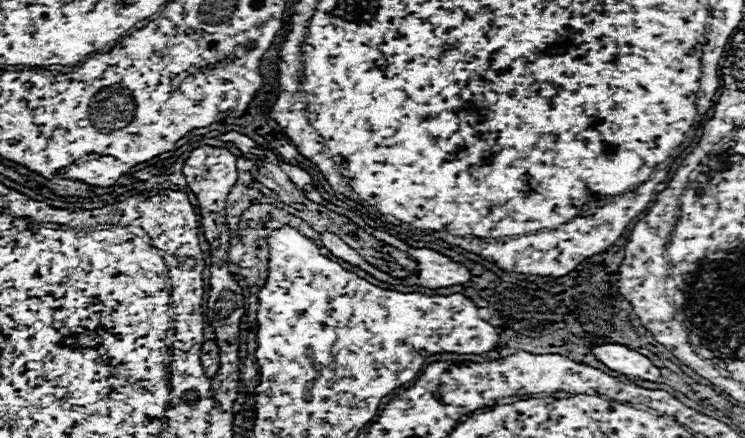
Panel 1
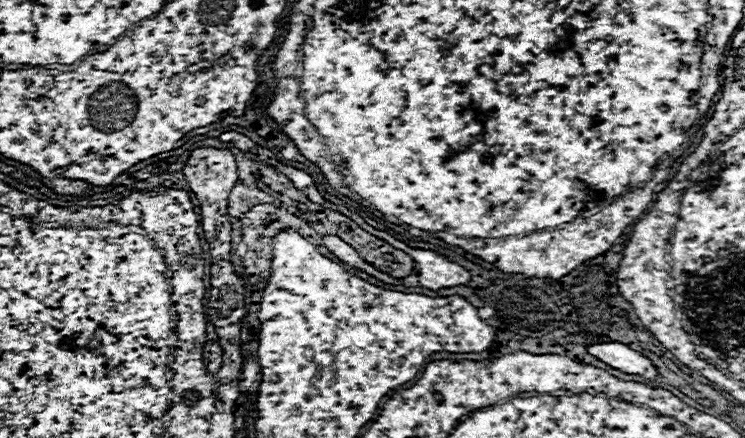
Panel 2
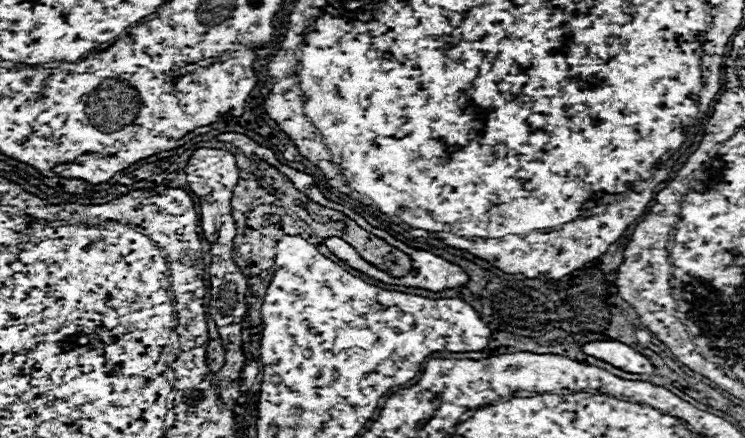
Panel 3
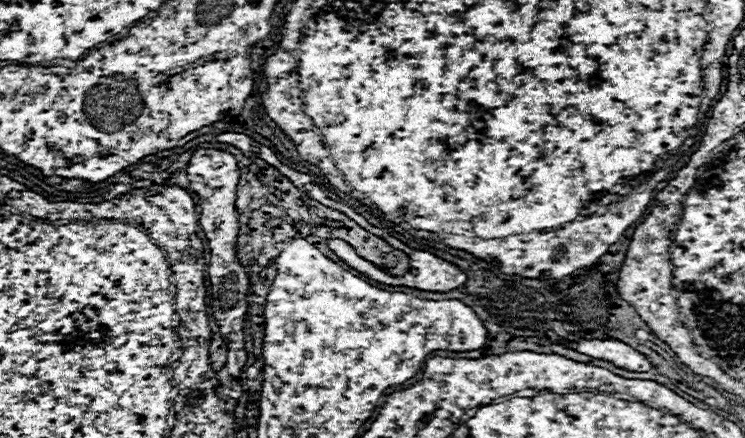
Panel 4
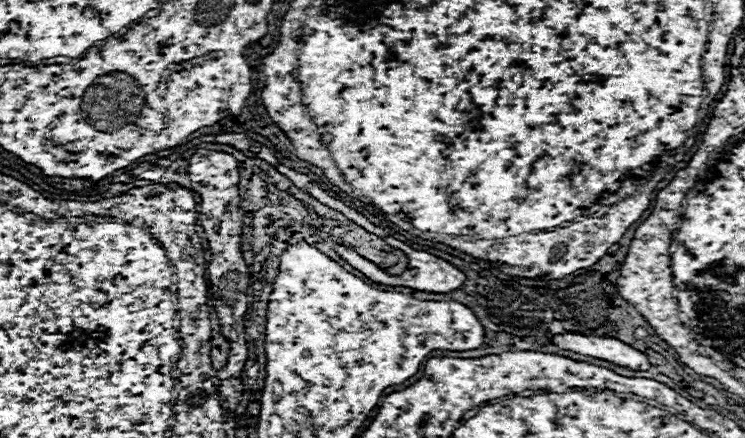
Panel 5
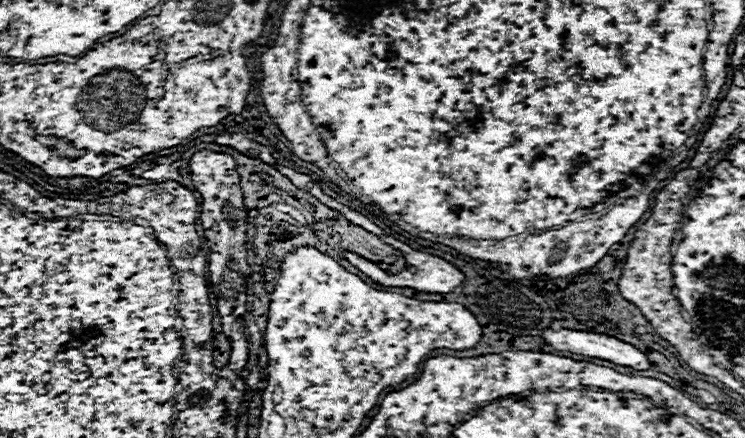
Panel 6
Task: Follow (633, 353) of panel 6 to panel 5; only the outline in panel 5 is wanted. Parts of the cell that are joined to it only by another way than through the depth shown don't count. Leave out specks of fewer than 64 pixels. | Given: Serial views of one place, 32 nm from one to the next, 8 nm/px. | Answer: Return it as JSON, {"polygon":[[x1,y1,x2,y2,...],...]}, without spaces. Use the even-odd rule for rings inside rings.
{"polygon":[[562,332,562,334,550,334,550,342,558,346,560,350,570,350,576,354,592,356,598,360,612,362,616,366,624,366,630,370,650,370,650,362,646,354,640,350,632,348,630,344,618,340,618,338,608,338,608,336,588,336,580,332]]}

